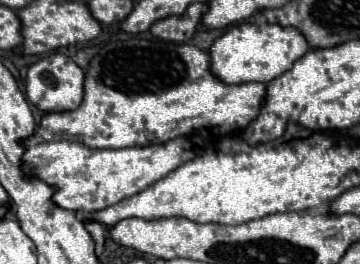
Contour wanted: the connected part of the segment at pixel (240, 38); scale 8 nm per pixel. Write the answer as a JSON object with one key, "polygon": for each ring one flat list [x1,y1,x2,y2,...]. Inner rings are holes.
{"polygon":[[237,24,228,29,227,34,217,38,207,51,211,56,211,70,225,84,243,84,243,82,271,82,273,78,287,72,297,58,309,50,305,36,293,26,279,24]]}

